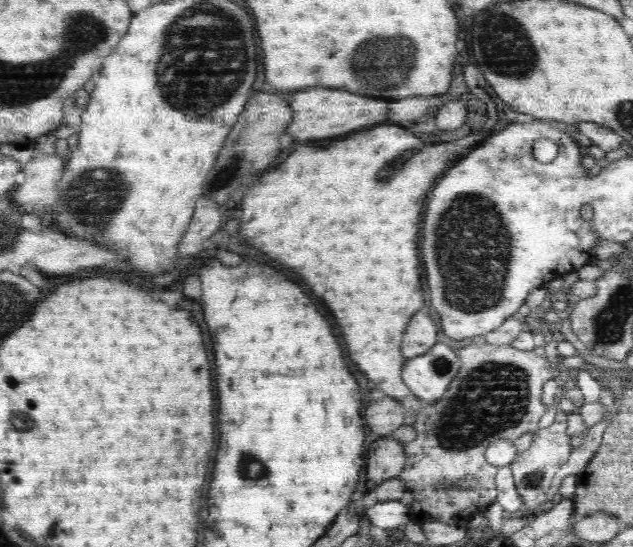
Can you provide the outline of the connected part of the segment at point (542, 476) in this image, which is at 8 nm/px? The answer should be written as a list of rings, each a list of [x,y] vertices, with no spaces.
[[[559,411],[559,416],[555,415],[554,422],[545,429],[538,429],[534,434],[531,446],[518,454],[517,458],[510,464],[513,480],[521,499],[523,499],[523,509],[532,514],[539,506],[545,502],[545,496],[555,473],[567,462],[571,454],[570,438],[566,435],[567,414]]]

